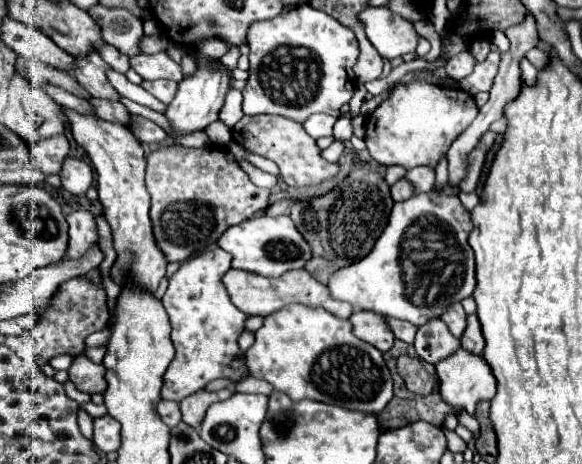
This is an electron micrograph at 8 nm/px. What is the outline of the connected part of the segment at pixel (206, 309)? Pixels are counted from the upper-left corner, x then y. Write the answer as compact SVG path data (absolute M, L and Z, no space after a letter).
M217 248L187 258L187 262L181 262L181 268L169 278L169 286L161 302L167 308L173 326L171 338L175 346L175 358L163 376L162 399L181 402L189 394L205 388L211 380L227 378L237 384L249 376L245 354L237 344L249 316L229 300L229 294L221 284L221 276L229 268L231 256Z

